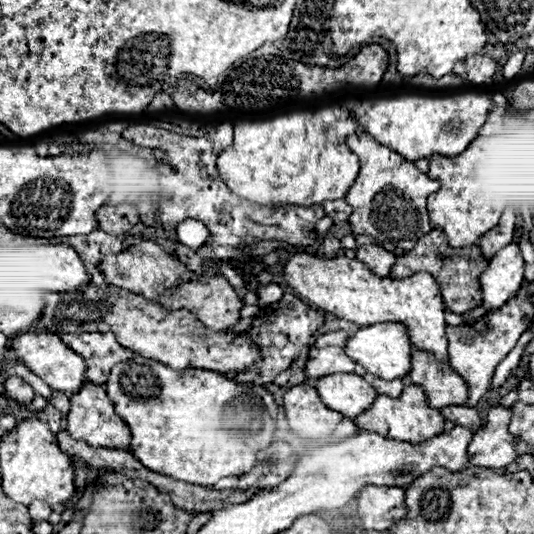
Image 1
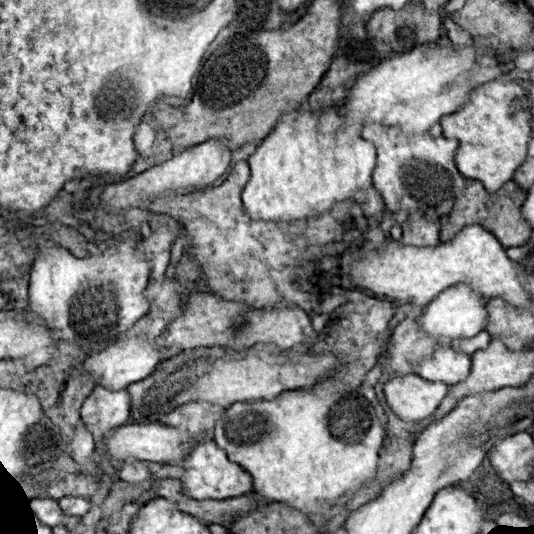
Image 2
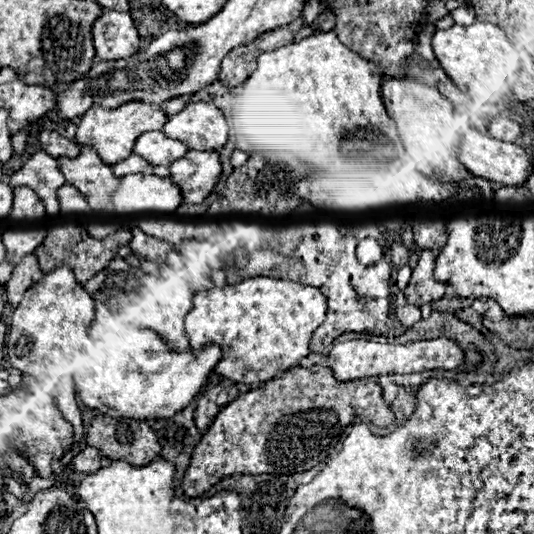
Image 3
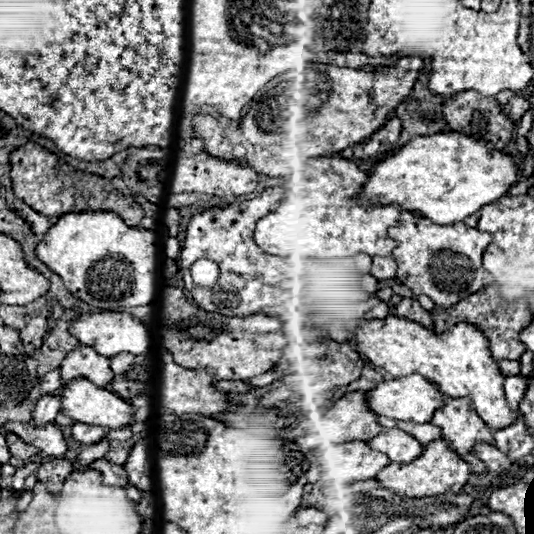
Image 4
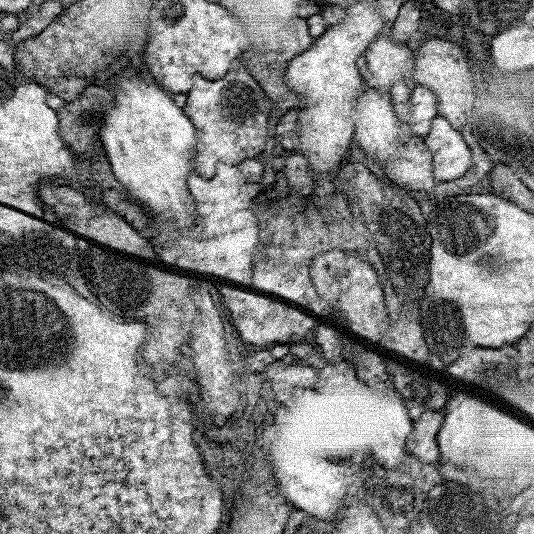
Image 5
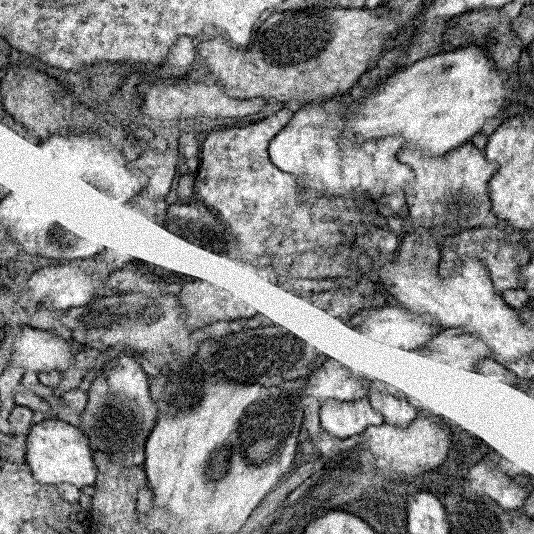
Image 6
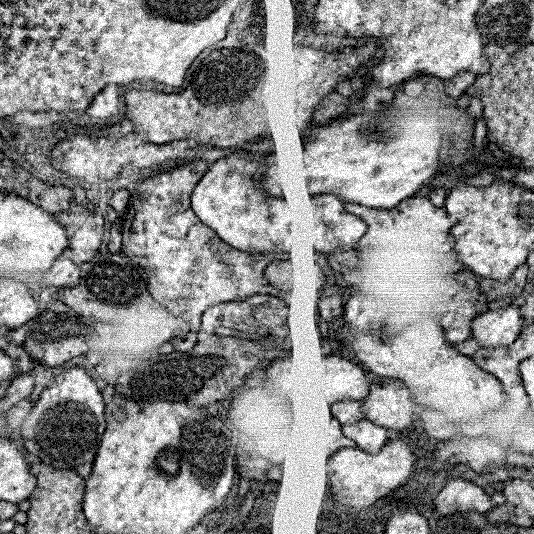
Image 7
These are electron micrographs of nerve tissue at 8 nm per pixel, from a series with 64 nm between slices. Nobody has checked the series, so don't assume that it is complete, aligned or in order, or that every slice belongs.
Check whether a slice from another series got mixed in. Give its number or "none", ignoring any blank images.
none

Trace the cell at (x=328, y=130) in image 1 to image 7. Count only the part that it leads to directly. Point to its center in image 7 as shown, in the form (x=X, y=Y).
(x=255, y=225)

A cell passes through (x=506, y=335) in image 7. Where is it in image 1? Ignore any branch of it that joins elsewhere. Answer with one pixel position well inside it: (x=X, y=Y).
(x=505, y=276)

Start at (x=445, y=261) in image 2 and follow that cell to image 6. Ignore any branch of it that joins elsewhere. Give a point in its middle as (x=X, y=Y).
(x=465, y=300)

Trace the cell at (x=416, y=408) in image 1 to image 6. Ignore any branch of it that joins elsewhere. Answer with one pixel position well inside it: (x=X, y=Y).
(x=402, y=451)

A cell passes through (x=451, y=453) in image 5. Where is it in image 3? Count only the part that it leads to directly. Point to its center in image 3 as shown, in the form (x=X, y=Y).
(x=507, y=163)

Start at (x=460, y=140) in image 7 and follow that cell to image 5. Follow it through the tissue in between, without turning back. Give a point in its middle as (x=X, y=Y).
(x=79, y=121)

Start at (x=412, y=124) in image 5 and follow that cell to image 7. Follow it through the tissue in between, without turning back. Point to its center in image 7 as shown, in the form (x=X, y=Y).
(x=368, y=437)

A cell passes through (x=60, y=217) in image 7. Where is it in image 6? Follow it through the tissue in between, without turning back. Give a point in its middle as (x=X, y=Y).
(x=160, y=169)

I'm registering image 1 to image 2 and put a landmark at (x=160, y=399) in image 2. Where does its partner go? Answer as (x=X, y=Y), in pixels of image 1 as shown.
(x=69, y=319)

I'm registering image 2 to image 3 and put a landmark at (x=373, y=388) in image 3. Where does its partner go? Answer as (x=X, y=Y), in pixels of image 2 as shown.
(x=176, y=144)

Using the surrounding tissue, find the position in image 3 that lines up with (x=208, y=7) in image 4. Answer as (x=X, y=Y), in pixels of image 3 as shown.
(x=398, y=530)

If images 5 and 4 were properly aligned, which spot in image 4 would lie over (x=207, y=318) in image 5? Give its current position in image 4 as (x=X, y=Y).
(x=223, y=186)

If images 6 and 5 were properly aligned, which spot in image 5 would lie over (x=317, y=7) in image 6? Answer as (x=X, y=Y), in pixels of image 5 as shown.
(x=82, y=266)

